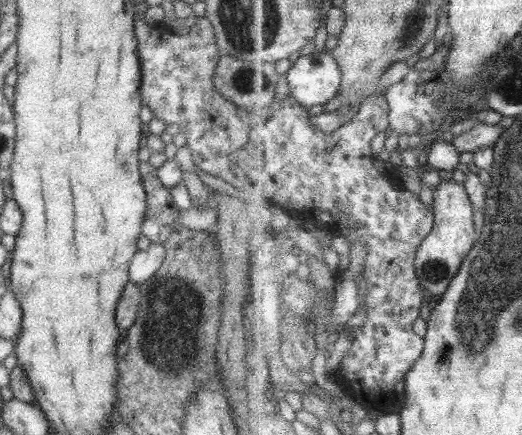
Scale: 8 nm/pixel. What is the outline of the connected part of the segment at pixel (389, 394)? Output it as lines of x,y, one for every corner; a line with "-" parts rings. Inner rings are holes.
205,16
196,17
196,22
189,27
189,31
184,35
176,35
176,31
168,34
164,28
157,28
157,26
148,26
146,22
142,20
134,20
133,31
137,40
137,50
136,53
139,55
139,61
141,64
141,82
139,95
141,98
141,105
148,106
149,110
153,112
153,116
158,120
161,120
164,124
178,124
180,127
180,140
183,141
186,146
188,146
189,153
189,163
190,168
196,170
202,170
206,174
211,174
212,176
218,176
222,178
228,184
231,184
234,189
240,188
240,190
246,190
250,194
266,194
267,198
272,198
276,196
276,190
284,192
284,182
286,182
286,192
282,194
284,198
280,198
281,213
294,210
300,211
302,209
308,209
312,212
316,212
316,216
322,216
324,212
330,212
330,216
334,216
336,224
338,224
338,230
340,230
340,235
344,236
349,244
354,244
354,242
361,242
367,246
368,253
365,257
364,266
360,274
355,278
356,286
358,282
364,278
366,282
366,288
368,290
368,295
366,295
366,320
363,325
355,329
347,330
346,338
351,341
351,347
348,349
348,354
344,356
340,362
340,367
338,369
339,379
342,379
340,386
346,394
354,396
356,400
360,400
362,404
366,404
368,408
388,408
396,404
396,396
394,395
393,388
396,386
398,380
403,379
410,372
410,368
416,364
416,360
422,356
424,352
424,337
418,336
414,332
414,322
420,318
420,312
422,312
422,304
428,299
426,290
421,285
420,279
417,275
416,270
416,259
421,248
421,244
425,241
435,226
435,214
433,213
433,207
426,206
424,202
420,201
420,198
412,198
412,206
410,202
402,202
402,190
396,188
384,174
380,174
380,169
375,164
374,152
372,152
372,138
376,138
380,132
386,132
388,127
390,127
389,116
390,107
387,98
384,94
374,94
369,96
364,100
358,107
358,112
353,116
347,123
344,123
338,130
335,130
332,134
326,134
321,130
318,130
316,126
313,125
312,117
308,114
308,107
302,105
298,101
295,101
287,93
283,92
273,106
268,108
256,108
256,109
242,109
238,108
233,102
228,102
225,98
222,98
220,94
214,89
213,84
213,74
214,68
216,66
217,60
219,59
219,52
217,45
215,44
215,38
213,33
213,28
210,22
205,18

